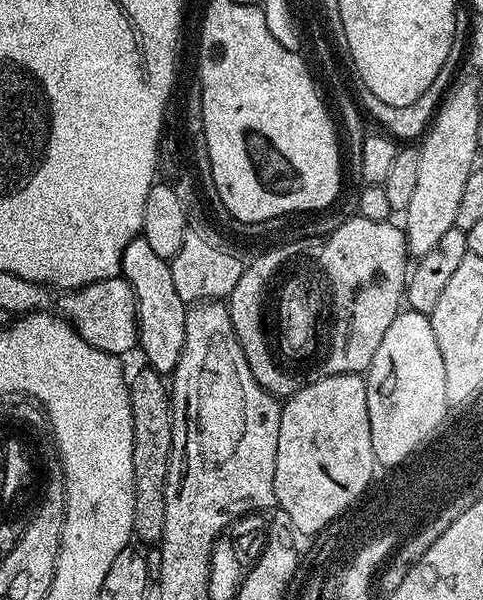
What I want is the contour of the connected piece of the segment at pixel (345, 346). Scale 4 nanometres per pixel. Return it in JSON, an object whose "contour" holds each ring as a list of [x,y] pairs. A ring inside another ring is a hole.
{"contour":[[[352,214],[344,224],[330,229],[329,234],[331,244],[327,246],[323,261],[327,271],[336,281],[335,288],[338,289],[336,299],[339,306],[339,328],[336,328],[335,349],[328,360],[329,376],[350,372],[363,374],[373,362],[373,354],[377,354],[377,346],[381,346],[381,338],[385,338],[385,330],[389,330],[393,318],[405,304],[405,289],[409,275],[407,233],[391,220],[374,220]]]}

